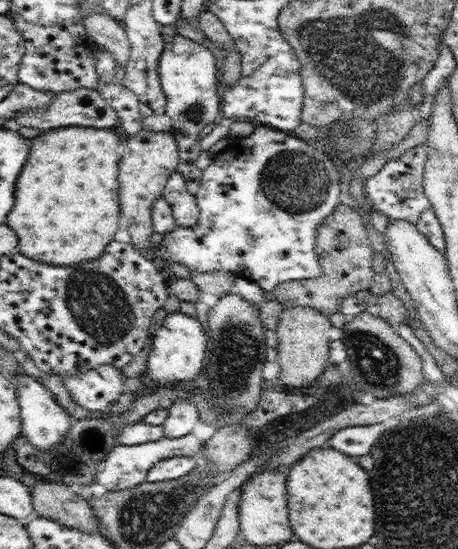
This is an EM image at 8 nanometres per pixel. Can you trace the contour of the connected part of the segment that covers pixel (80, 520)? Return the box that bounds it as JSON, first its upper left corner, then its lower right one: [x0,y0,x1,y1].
[29,481,100,532]

